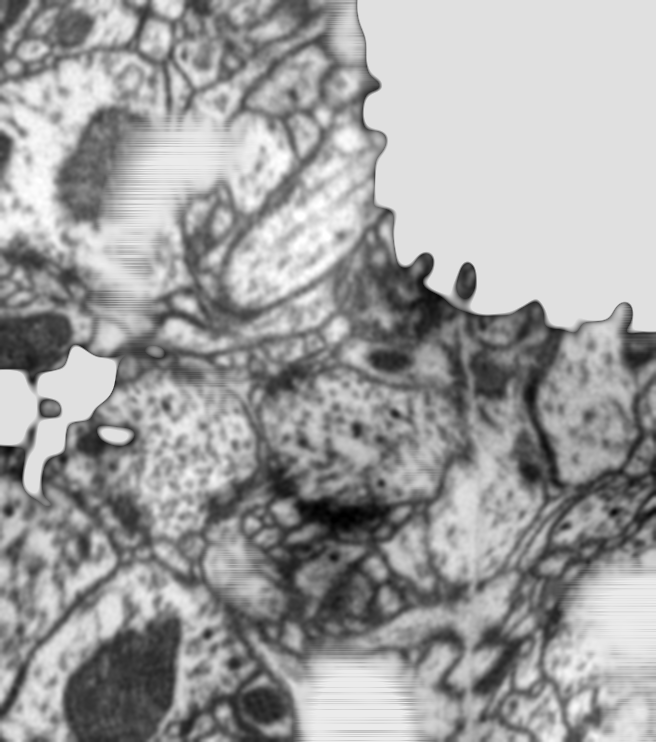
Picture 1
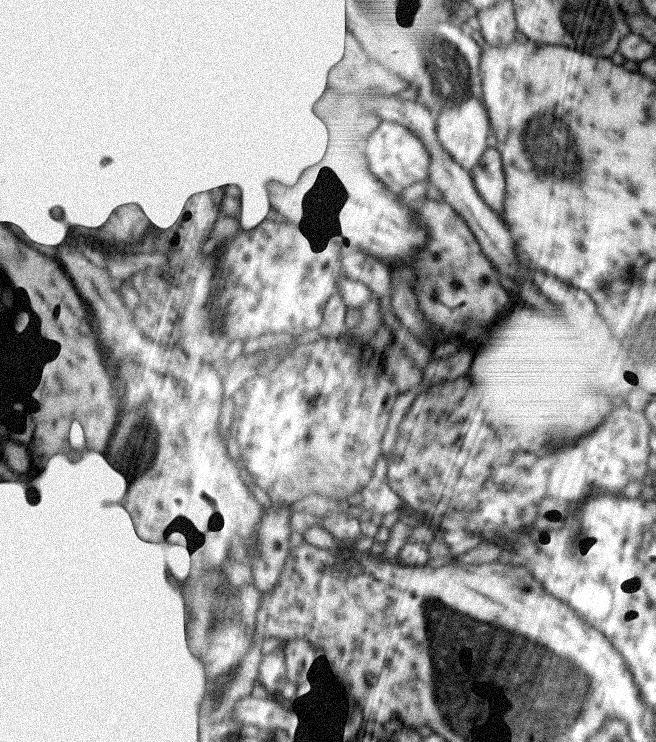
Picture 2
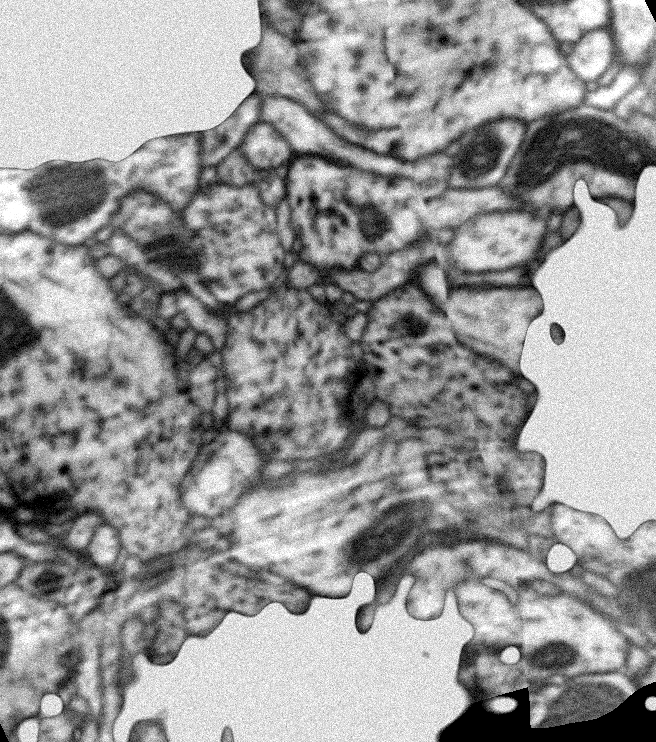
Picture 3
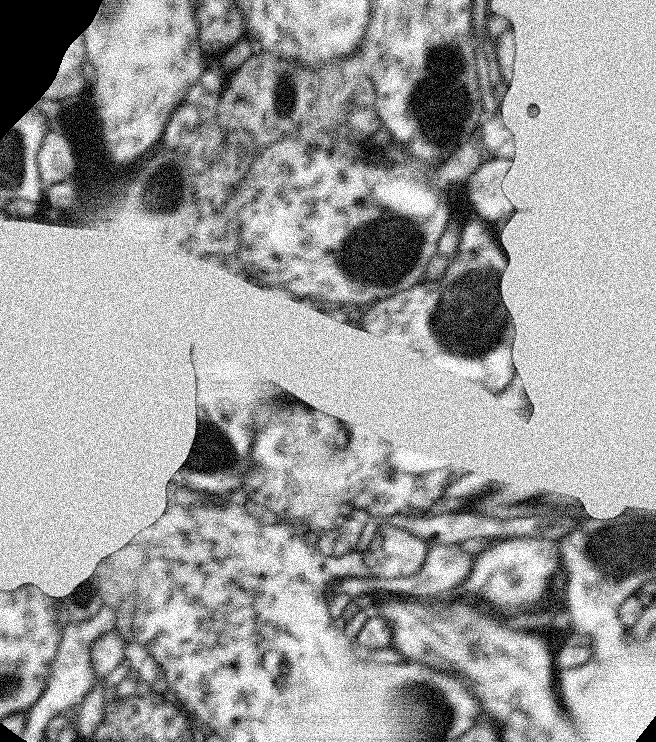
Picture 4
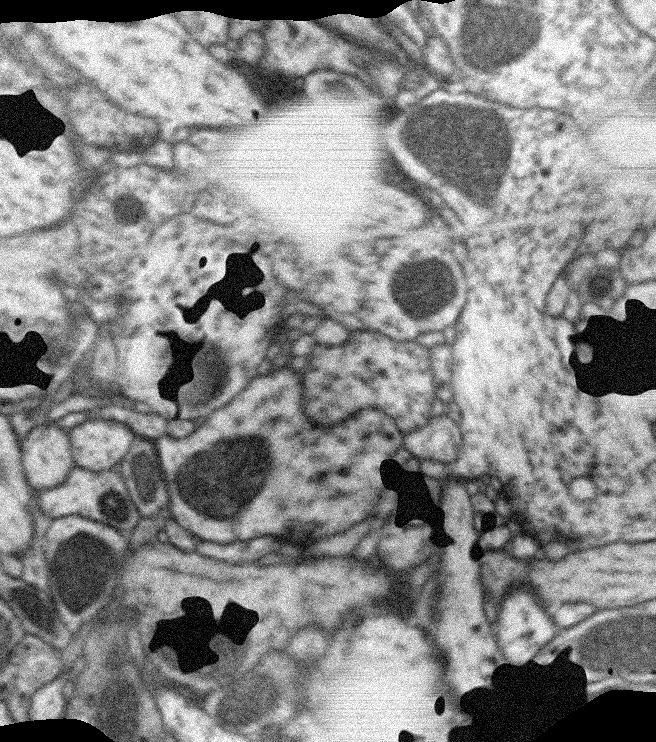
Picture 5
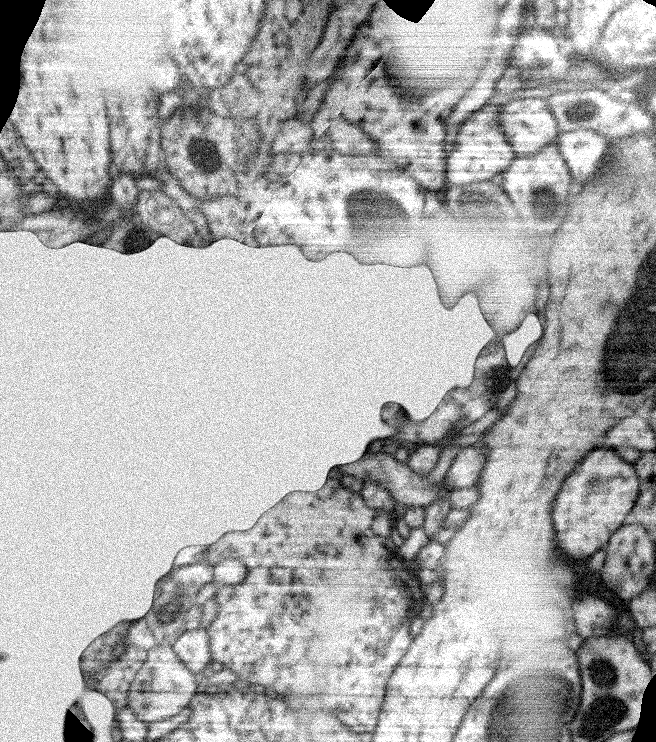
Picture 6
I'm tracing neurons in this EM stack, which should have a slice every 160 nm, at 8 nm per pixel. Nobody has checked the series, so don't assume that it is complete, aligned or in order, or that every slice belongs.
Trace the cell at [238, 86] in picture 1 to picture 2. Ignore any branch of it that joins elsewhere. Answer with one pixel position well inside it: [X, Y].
[463, 133]

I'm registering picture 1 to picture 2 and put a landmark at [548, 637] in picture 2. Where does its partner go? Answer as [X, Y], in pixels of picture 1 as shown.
[98, 635]

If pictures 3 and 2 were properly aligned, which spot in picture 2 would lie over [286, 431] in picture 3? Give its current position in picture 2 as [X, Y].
[271, 447]

